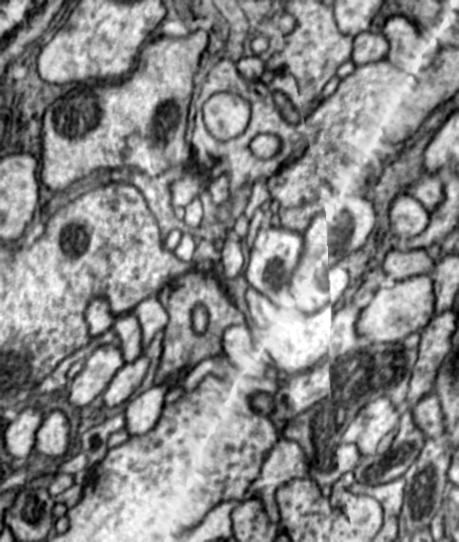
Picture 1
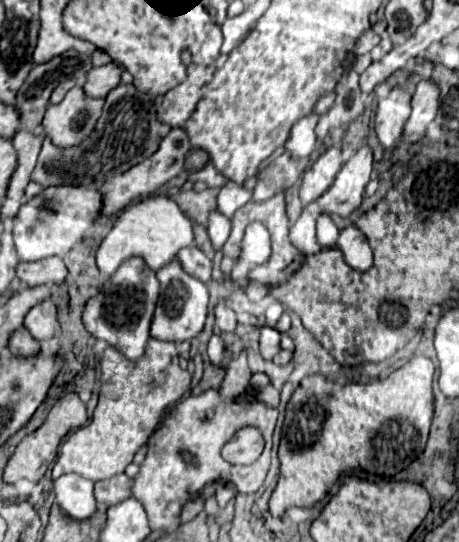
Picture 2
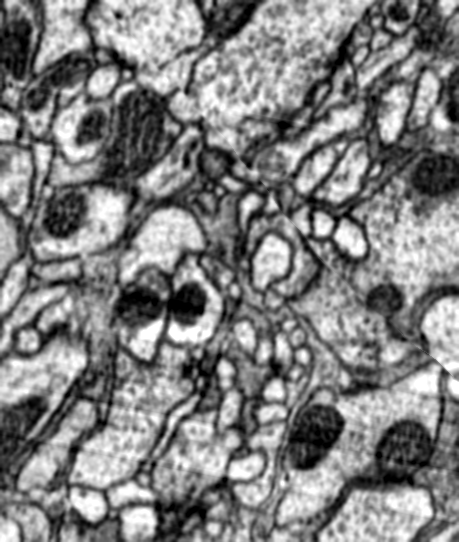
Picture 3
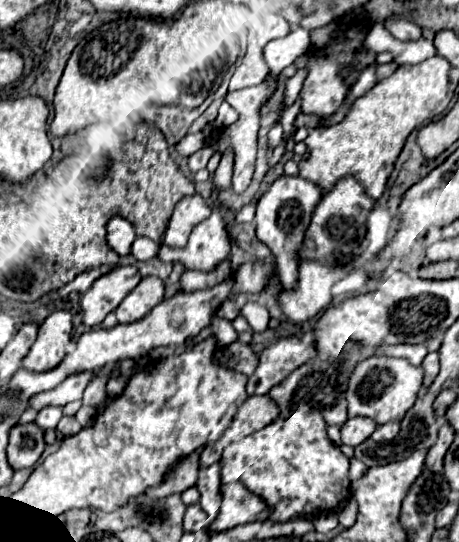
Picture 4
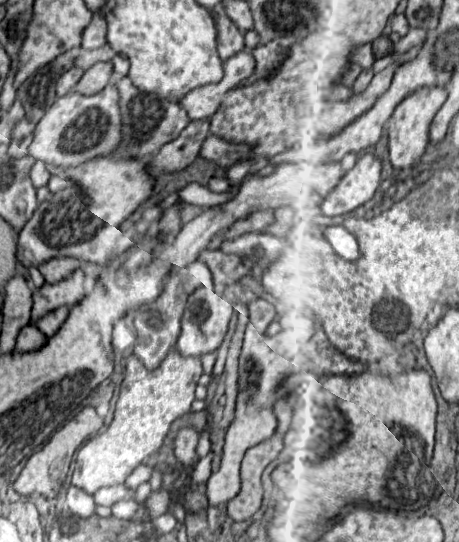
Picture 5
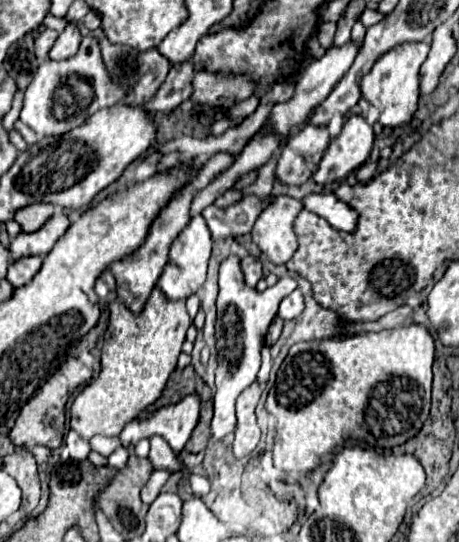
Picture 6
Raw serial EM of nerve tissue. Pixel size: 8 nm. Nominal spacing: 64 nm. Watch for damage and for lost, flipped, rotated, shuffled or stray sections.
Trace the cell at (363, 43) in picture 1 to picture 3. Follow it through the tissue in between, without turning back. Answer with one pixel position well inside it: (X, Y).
(129, 493)

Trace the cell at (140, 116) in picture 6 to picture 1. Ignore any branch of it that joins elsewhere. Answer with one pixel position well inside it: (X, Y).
(398, 310)

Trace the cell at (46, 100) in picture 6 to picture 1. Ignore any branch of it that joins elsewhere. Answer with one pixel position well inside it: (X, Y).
(373, 420)

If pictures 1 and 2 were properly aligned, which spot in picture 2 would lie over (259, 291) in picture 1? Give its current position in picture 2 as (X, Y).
(191, 281)

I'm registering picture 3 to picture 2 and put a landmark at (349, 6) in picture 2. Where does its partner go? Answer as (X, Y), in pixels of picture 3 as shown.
(345, 1)

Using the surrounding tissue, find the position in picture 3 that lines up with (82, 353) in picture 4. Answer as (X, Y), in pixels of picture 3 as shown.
(361, 109)

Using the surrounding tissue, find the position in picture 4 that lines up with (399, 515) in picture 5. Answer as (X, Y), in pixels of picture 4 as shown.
(134, 9)

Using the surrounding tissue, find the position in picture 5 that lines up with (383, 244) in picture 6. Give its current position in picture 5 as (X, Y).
(381, 280)

